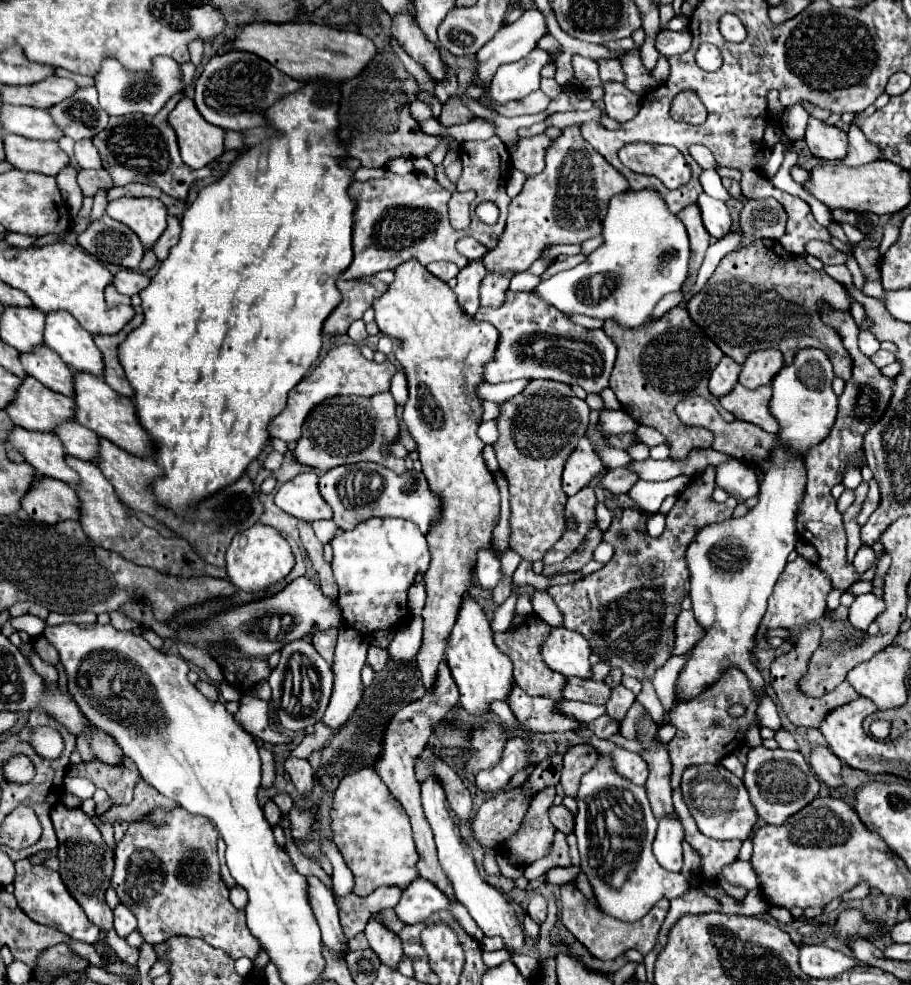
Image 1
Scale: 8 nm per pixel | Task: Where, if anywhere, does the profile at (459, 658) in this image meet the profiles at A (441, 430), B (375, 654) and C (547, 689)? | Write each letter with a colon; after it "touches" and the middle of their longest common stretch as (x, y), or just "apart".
A: touches (453, 625)
B: apart
C: touches (504, 655)

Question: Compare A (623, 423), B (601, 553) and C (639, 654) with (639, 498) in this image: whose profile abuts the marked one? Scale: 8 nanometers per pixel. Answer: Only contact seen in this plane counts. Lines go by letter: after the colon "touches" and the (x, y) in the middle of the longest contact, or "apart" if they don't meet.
A: apart
B: apart
C: touches (685, 487)

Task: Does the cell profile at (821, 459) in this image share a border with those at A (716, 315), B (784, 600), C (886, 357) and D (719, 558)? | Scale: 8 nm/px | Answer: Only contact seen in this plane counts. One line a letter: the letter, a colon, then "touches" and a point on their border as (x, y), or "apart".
A: touches (836, 331)
B: touches (825, 573)
C: touches (874, 363)
D: touches (806, 470)

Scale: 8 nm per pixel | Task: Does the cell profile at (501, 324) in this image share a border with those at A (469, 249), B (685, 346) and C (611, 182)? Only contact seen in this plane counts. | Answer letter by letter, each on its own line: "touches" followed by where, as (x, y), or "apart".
A: apart
B: touches (615, 355)
C: touches (498, 306)

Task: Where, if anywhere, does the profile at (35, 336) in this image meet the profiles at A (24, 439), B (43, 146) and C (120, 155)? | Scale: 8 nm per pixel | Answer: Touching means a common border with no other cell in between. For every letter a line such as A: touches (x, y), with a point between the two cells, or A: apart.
A: apart
B: apart
C: apart

